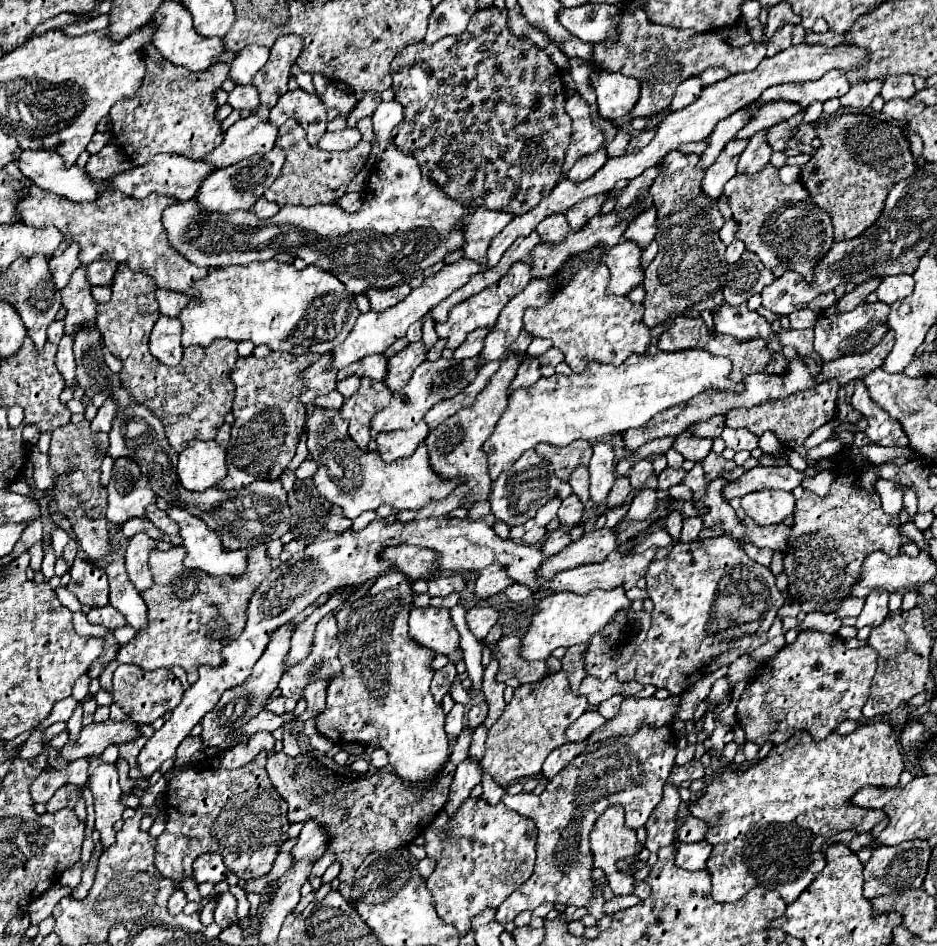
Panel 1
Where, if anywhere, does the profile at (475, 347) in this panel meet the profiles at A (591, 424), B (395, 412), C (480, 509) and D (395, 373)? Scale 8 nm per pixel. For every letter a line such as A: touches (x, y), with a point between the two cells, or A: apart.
A: apart
B: touches (465, 358)
C: apart
D: apart

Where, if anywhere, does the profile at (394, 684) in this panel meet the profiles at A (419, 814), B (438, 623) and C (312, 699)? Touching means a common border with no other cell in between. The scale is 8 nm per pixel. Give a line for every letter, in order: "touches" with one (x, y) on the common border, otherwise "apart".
A: touches (433, 779)
B: touches (413, 637)
C: touches (325, 697)

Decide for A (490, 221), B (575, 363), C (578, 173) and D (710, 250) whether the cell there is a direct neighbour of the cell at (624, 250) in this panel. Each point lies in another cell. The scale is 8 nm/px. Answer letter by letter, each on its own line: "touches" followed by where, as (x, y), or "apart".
A: apart
B: touches (609, 276)
C: apart
D: touches (644, 276)

